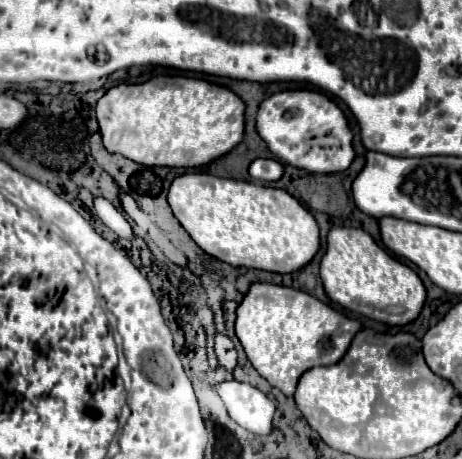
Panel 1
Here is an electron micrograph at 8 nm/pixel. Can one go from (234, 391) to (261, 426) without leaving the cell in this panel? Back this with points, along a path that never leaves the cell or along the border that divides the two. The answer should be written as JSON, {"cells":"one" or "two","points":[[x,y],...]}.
{"cells":"one","points":[[251,419]]}

